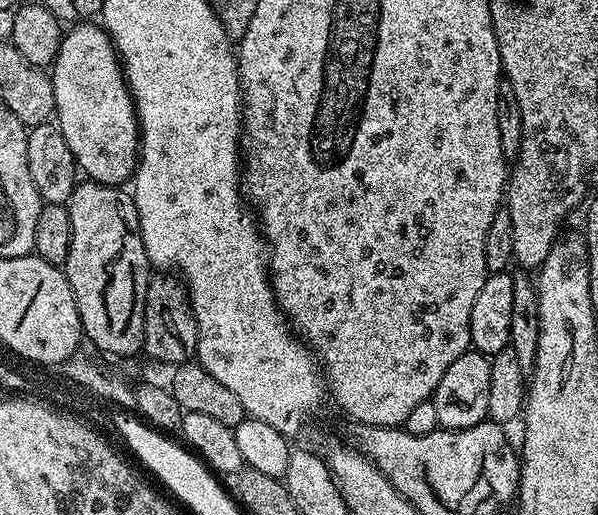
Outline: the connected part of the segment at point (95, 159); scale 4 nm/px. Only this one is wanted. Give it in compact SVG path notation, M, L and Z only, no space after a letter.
M81 21L64 32L57 60L51 68L53 92L55 93L55 122L60 127L78 168L85 171L94 183L106 183L115 187L132 176L137 166L139 154L139 128L137 113L133 106L133 96L129 94L129 84L125 82L125 72L119 56L104 30L96 22Z

